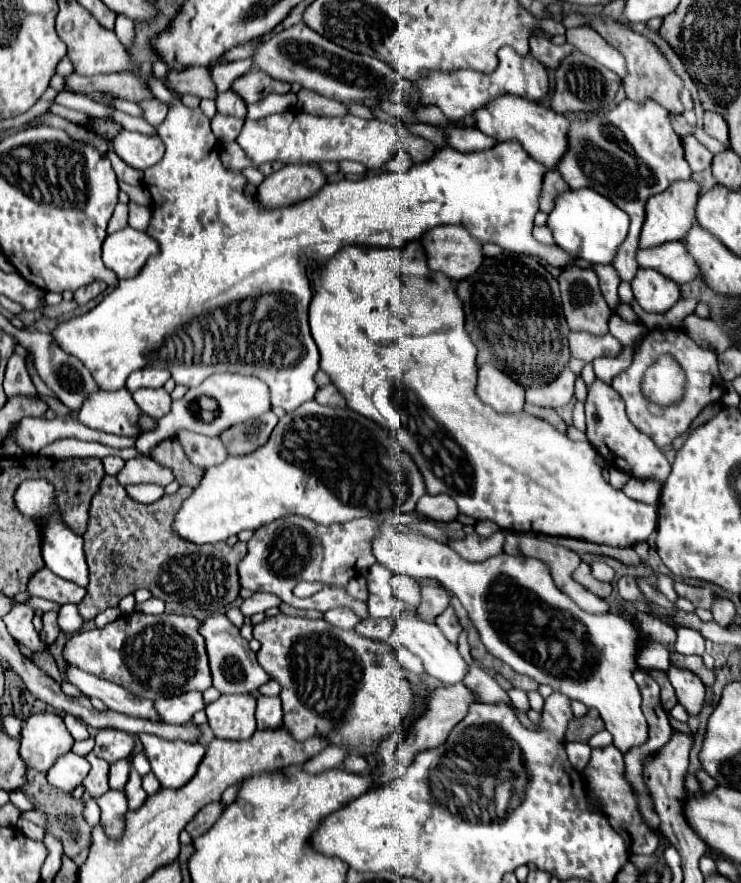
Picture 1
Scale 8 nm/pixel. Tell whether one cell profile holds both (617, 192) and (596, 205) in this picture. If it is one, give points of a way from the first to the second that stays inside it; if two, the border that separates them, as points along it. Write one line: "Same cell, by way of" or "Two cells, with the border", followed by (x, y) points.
Two cells, with the border (570, 189), (589, 188), (598, 192), (598, 194), (602, 194), (603, 197), (609, 198), (630, 217), (631, 222), (628, 233)

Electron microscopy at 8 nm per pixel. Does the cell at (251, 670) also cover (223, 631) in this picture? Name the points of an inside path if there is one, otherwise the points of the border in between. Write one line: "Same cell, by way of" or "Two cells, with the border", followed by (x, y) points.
Same cell, by way of (240, 651)

